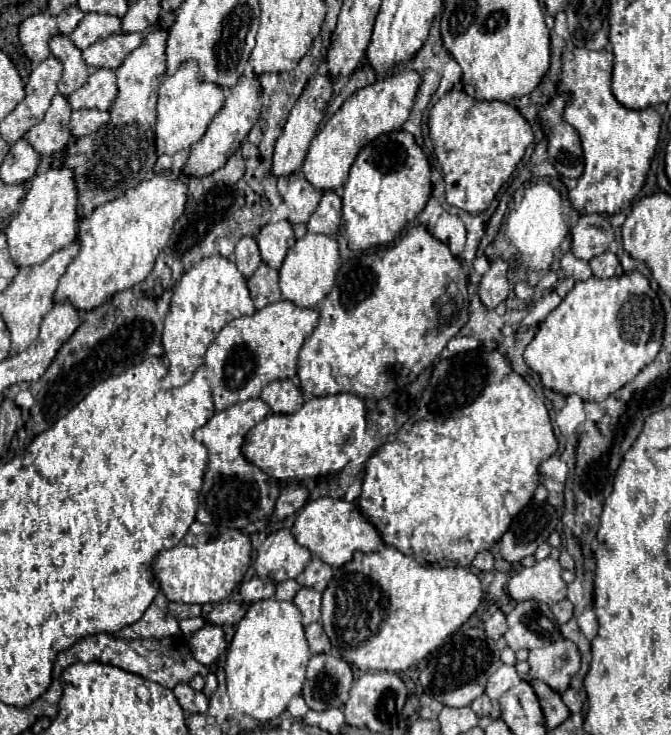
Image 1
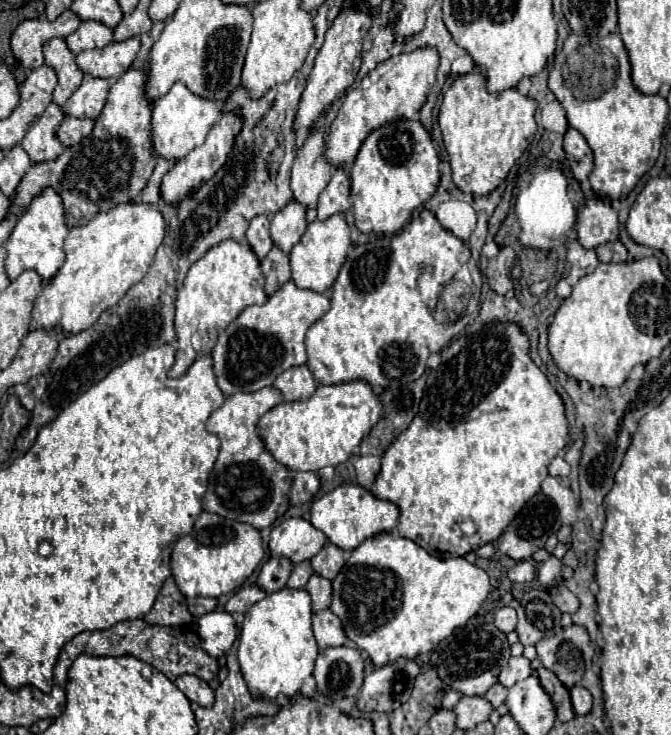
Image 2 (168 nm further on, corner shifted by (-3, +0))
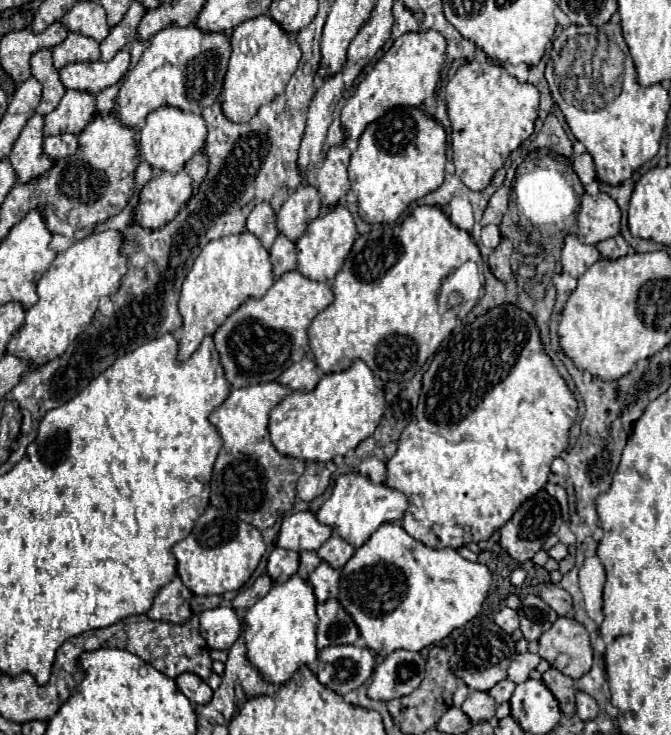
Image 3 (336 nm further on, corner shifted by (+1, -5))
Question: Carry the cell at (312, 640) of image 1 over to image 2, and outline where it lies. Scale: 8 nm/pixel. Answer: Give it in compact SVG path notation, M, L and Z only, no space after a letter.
M330 609L314 613L312 627L314 627L314 637L316 637L320 649L340 647L340 645L344 645L348 641L346 633L344 633L344 629L340 625L340 619Z

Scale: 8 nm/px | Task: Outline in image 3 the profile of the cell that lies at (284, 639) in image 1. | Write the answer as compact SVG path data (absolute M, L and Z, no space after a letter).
M298 574L292 576L284 584L274 584L272 590L258 600L254 606L248 608L244 616L244 640L246 640L246 658L248 662L258 670L264 682L268 684L286 684L292 674L298 672L300 666L308 666L316 662L318 658L318 648L316 648L316 598L312 592L312 586L308 580L302 580Z

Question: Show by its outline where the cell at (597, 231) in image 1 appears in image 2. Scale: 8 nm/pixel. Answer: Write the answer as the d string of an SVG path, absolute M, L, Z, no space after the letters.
M590 197L586 199L584 209L578 213L576 231L578 241L586 249L596 249L606 241L616 241L620 231L618 213L608 201L600 197Z

